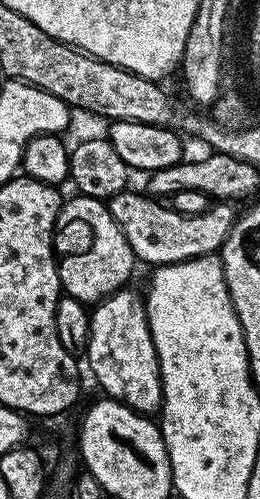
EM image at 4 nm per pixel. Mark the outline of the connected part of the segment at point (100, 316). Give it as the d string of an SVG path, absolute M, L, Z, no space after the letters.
M122 287L105 300L96 302L89 319L88 357L89 369L101 384L106 398L129 406L136 413L160 414L163 399L161 368L142 294Z

